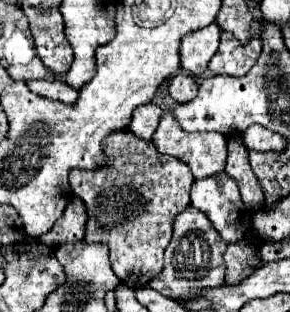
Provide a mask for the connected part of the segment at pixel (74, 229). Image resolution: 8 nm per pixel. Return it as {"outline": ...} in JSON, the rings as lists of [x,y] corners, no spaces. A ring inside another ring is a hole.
{"outline":[[[71,200],[63,212],[63,216],[55,222],[55,226],[37,238],[47,246],[61,246],[65,242],[79,242],[85,236],[87,224],[87,208],[83,200]]]}

